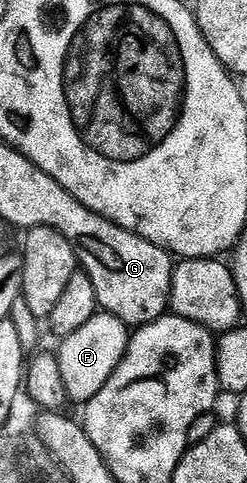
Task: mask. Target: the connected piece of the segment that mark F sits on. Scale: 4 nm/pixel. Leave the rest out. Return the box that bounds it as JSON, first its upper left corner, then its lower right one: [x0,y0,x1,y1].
[56,310,131,401]

